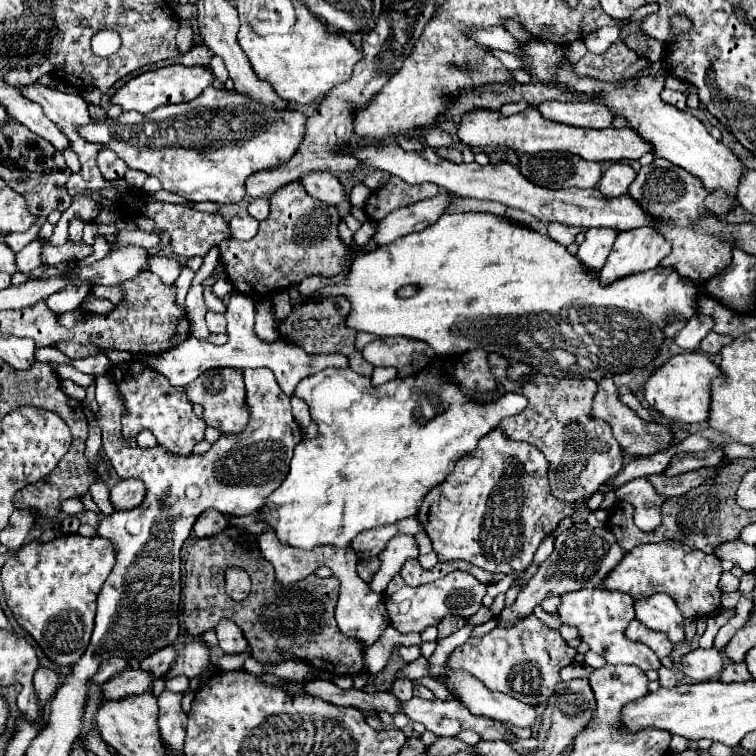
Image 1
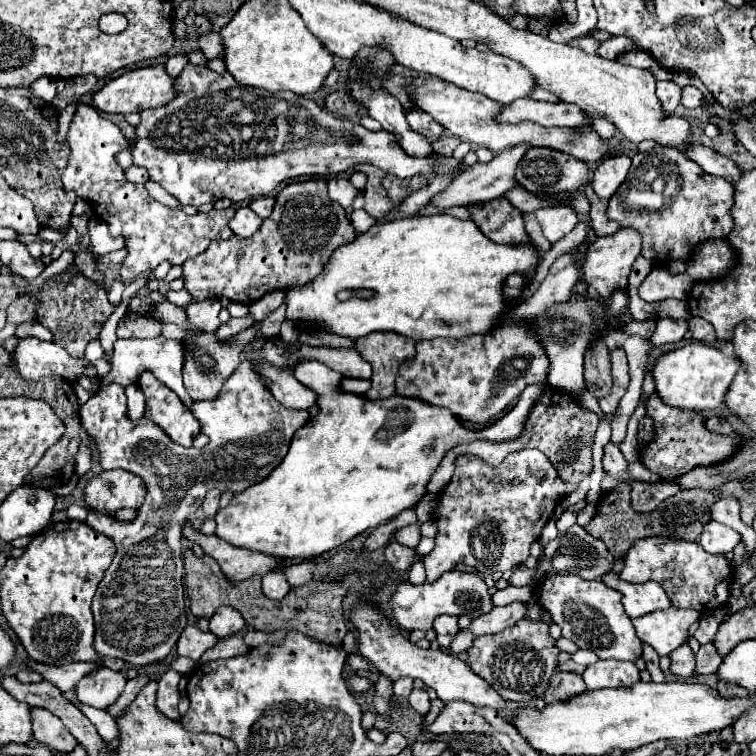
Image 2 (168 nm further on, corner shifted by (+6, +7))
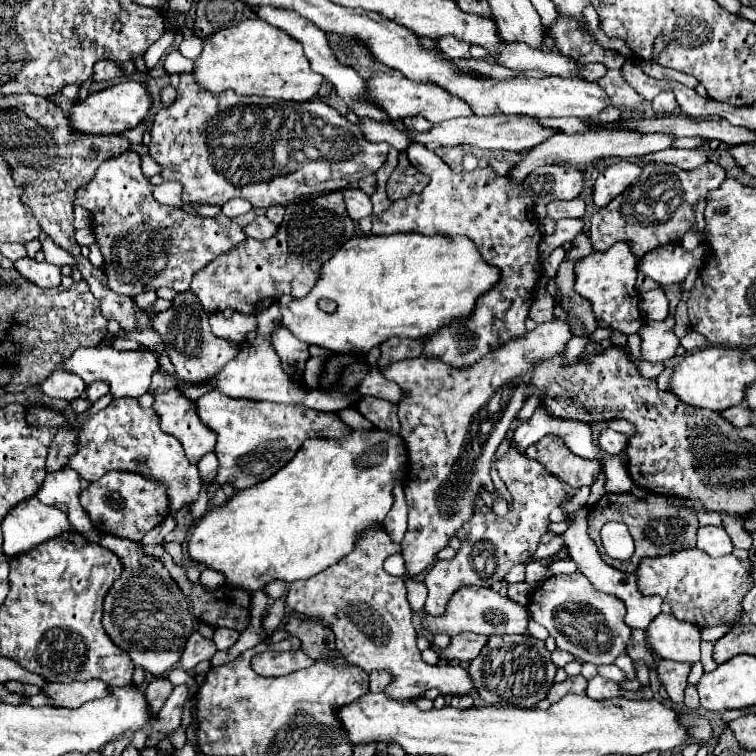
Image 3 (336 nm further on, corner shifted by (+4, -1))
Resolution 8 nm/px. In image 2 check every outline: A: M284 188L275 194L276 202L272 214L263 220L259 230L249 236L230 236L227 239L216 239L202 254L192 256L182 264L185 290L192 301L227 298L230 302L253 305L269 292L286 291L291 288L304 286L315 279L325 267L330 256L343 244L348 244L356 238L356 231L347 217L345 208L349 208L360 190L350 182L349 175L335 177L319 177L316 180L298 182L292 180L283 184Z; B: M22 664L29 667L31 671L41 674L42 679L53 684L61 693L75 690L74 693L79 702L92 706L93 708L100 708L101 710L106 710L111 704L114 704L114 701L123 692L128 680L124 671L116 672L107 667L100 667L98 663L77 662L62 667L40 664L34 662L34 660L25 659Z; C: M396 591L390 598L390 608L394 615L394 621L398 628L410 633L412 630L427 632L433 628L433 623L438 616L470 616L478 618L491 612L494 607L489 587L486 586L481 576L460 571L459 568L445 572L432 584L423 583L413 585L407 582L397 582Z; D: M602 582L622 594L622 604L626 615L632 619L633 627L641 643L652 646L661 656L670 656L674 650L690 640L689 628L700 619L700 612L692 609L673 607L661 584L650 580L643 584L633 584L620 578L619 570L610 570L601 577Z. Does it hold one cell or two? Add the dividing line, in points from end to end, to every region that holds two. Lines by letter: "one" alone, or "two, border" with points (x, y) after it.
A: two, border (328, 177), (328, 195), (344, 208)
B: two, border (99, 666), (83, 675), (76, 682), (73, 687), (74, 689)
C: one
D: two, border (671, 606), (649, 611), (632, 619)

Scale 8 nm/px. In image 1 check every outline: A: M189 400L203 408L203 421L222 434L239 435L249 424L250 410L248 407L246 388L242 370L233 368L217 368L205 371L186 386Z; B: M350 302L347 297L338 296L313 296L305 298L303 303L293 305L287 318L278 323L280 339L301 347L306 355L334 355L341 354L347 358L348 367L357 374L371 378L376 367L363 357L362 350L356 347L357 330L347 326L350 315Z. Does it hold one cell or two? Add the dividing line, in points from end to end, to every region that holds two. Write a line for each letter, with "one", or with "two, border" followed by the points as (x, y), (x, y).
A: one
B: one

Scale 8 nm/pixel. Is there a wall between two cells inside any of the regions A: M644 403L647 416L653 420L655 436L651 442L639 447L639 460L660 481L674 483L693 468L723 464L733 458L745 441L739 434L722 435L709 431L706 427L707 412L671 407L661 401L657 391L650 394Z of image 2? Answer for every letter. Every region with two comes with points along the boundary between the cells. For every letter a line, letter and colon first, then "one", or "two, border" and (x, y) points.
A: one

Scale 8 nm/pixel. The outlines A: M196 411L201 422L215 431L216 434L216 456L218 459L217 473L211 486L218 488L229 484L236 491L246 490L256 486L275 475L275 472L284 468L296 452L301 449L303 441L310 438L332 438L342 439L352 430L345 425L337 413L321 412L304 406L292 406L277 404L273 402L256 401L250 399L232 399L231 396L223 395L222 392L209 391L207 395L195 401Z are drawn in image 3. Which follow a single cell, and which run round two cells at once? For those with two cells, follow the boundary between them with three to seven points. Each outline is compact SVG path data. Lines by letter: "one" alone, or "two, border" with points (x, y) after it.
A: one

